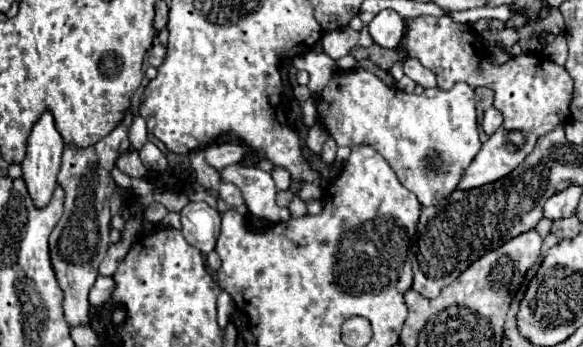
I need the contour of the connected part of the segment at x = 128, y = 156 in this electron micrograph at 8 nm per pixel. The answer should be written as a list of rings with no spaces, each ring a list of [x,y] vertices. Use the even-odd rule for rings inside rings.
[[[130,149],[128,153],[120,155],[120,159],[116,161],[116,167],[118,167],[122,173],[126,173],[128,177],[144,177],[146,171],[148,171],[148,169],[144,167],[144,163],[140,161],[136,149]]]

